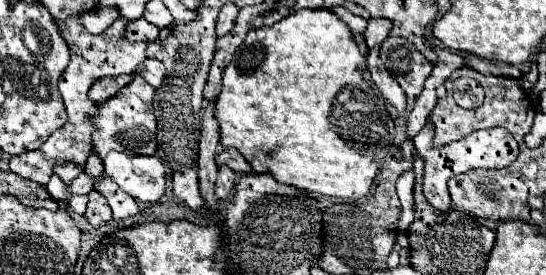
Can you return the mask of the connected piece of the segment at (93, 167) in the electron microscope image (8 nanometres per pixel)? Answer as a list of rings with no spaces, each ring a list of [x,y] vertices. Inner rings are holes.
[[[94,153],[88,157],[88,161],[86,161],[86,165],[84,165],[84,173],[86,173],[88,177],[92,177],[92,179],[98,179],[98,177],[104,173],[104,165],[102,165],[102,161],[100,161]]]

